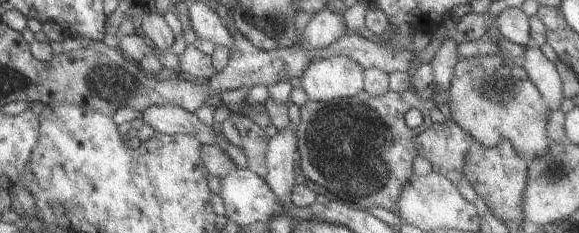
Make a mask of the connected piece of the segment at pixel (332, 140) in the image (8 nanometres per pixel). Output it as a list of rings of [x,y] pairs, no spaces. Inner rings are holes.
[[[362,90],[354,97],[342,100],[327,102],[308,100],[301,106],[301,120],[297,125],[298,160],[302,175],[326,187],[339,201],[352,203],[364,210],[370,207],[383,207],[396,214],[397,199],[411,178],[412,163],[418,155],[413,139],[432,125],[430,109],[433,107],[438,106],[430,98],[420,99],[417,93],[412,93],[410,90],[403,92],[388,90],[379,96],[371,96]],[[412,107],[423,113],[422,124],[415,128],[408,127],[404,122],[404,115]]]

